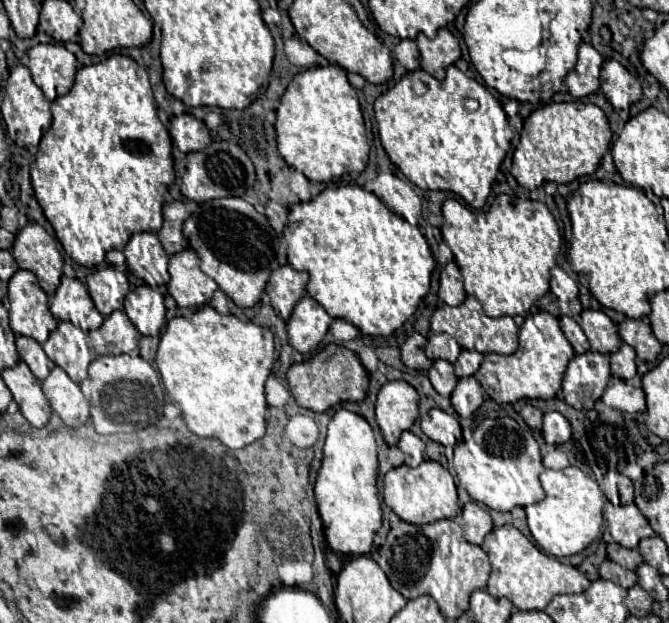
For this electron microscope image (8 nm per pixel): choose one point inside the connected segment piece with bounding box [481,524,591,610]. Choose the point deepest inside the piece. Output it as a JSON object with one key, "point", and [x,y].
{"point":[521,572]}

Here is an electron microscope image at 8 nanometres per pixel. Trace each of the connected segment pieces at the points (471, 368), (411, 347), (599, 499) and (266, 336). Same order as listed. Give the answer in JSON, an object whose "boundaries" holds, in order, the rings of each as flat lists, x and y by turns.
{"boundaries":[[[461,350,459,358,455,362,455,374,457,374,457,378,465,378,465,376,477,374,481,362,483,362,483,354,479,354,475,350]],[[417,332,409,336,407,342,401,346,401,362,413,370,429,370,433,362,425,356,425,344,427,344,425,336]],[[569,466,563,470,545,470,541,474,545,498,525,508,527,524,535,542,551,556,571,556,585,550,603,532,605,500,599,484,583,474,579,468]],[[203,306,189,318,173,318,159,342,157,368,161,372,167,396,181,408,187,428,203,438,217,438,227,448,239,450,265,436,265,380,275,364,273,332,253,322,241,322,233,314,219,314,211,306]]]}

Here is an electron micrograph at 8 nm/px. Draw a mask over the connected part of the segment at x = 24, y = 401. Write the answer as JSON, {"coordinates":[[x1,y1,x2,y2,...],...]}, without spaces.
{"coordinates":[[19,362,15,368,1,372,7,388,13,394,13,400,19,404,21,414,35,426,41,428,51,416,51,406,41,390,41,382,31,374,25,362]]}

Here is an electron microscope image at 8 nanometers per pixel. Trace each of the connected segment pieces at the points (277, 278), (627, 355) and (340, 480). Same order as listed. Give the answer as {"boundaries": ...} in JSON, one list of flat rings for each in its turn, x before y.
{"boundaries":[[[283,266,277,268,269,282,265,292,271,298,271,306,275,310,275,314,281,320,287,320,295,308,295,304,301,300,301,296,305,294,305,286,307,286,307,272,299,272,293,270,291,266]],[[621,344,621,348,611,354,611,374,621,380,631,380,637,374,635,350,631,346]],[[339,410,331,418,323,446,323,464,315,480,315,500,331,550,353,556,369,554,373,536,381,528,381,502,377,498,375,436,363,416]]]}

